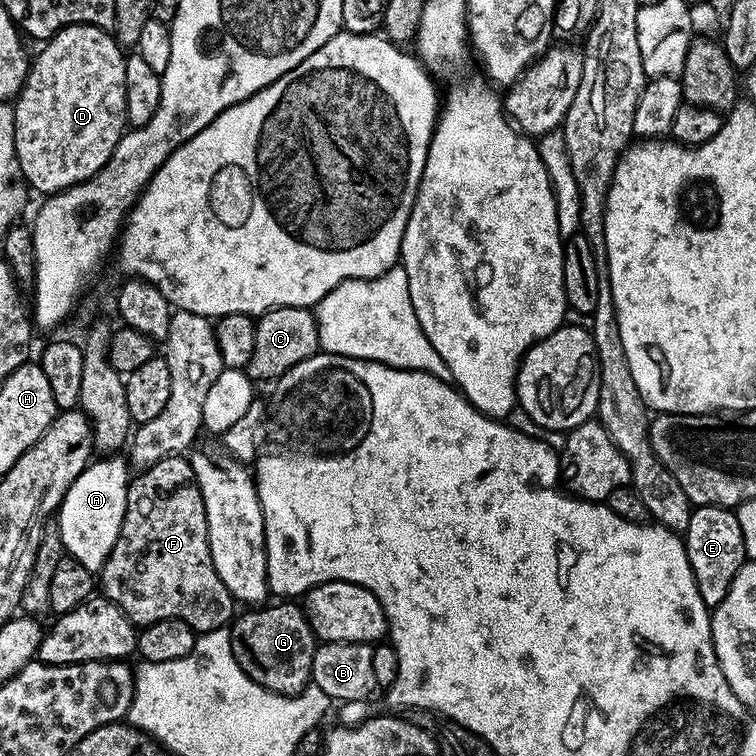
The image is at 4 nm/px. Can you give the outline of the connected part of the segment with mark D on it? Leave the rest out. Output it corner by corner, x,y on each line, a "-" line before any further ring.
33,59
31,72
40,72
40,68
52,68
48,76
52,76
52,84
32,84
32,96
17,95
14,100
14,142
16,157
20,163
20,174
24,177
29,189
55,194
64,192
76,184
86,182
114,154
114,146
118,146
129,127
126,114
126,80
100,80
104,76
104,60
96,60
100,68
96,72
84,72
80,76
80,68
92,68
92,64
64,64
64,60
56,60
56,64
39,64

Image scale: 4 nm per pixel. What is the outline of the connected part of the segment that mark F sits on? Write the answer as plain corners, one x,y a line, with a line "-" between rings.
183,455
162,458
162,462
154,462
154,466
137,471
131,477
122,530
118,542
114,542
114,550
110,550
98,573
98,588
137,626
163,620
185,620
197,634
203,634
223,628
233,619
233,598
222,578
218,578
218,570
214,570
210,558
206,506
202,502
191,459

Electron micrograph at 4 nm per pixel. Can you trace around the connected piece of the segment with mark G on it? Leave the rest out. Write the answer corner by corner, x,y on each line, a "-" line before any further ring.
272,603
244,610
241,616
239,613
231,621
234,658
246,675
266,690
285,698
295,698
311,681
312,663
318,641
312,633
308,616
299,603

